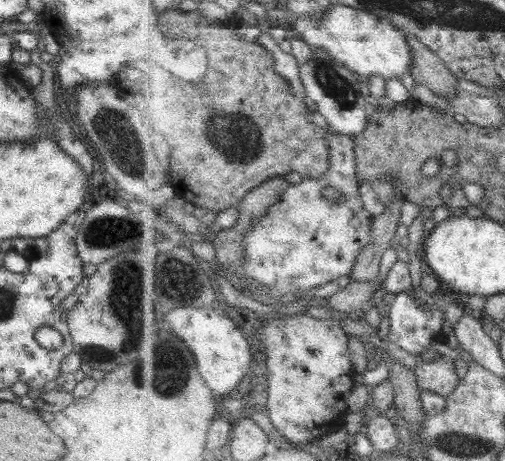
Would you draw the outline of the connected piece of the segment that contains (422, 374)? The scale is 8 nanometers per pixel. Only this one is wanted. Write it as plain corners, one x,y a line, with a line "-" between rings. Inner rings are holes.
441,355
441,358
429,362
418,360
414,370
420,391
436,392
446,399
461,382
454,370
453,360
448,356

